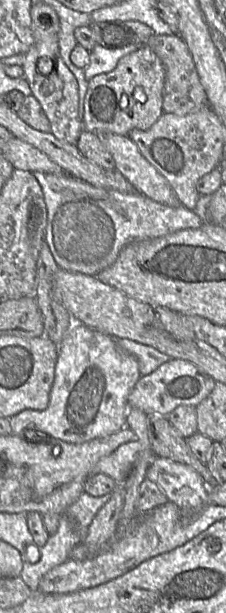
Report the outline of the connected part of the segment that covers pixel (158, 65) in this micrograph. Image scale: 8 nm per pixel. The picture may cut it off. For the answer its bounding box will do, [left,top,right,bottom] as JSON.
[82,45,165,136]

